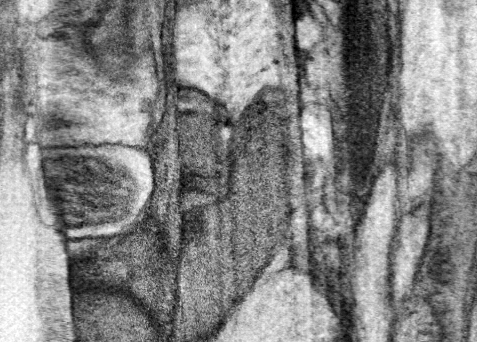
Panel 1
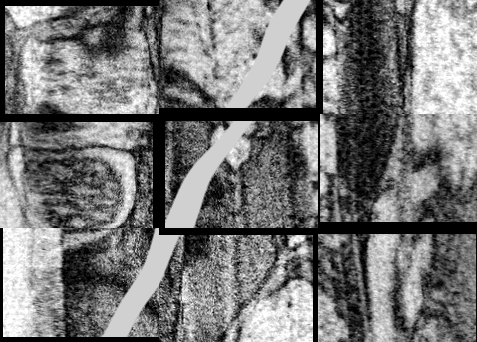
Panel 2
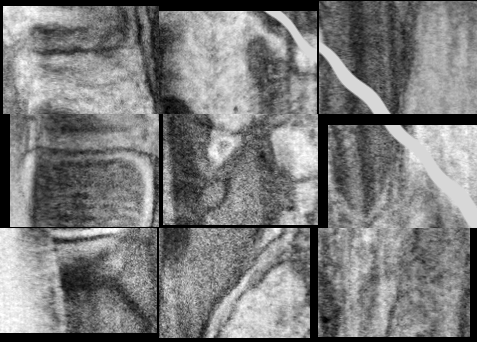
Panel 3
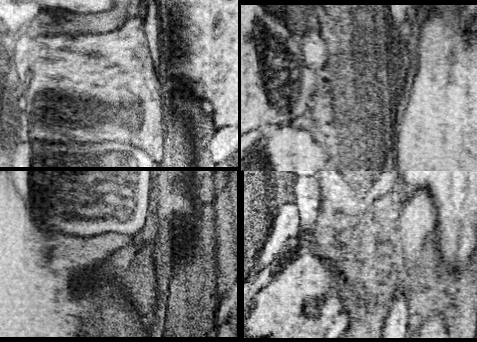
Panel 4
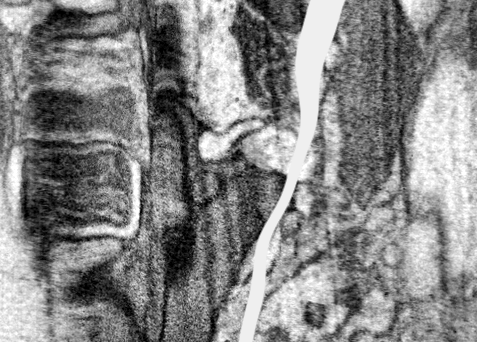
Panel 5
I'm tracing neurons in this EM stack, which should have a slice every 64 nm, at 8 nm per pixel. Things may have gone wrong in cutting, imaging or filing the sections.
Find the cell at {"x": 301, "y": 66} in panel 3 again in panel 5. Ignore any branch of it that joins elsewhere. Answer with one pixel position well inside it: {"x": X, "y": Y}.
{"x": 332, "y": 57}

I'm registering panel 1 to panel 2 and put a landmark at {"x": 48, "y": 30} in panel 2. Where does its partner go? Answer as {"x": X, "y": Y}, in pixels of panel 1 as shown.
{"x": 50, "y": 28}

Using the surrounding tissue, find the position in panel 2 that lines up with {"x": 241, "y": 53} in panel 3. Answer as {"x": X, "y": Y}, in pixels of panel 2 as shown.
{"x": 235, "y": 25}

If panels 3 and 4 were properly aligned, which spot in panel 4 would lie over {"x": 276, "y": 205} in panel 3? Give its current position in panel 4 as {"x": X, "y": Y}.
{"x": 280, "y": 201}

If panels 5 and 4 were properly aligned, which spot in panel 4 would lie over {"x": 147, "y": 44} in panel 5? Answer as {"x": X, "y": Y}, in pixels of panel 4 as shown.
{"x": 154, "y": 43}

